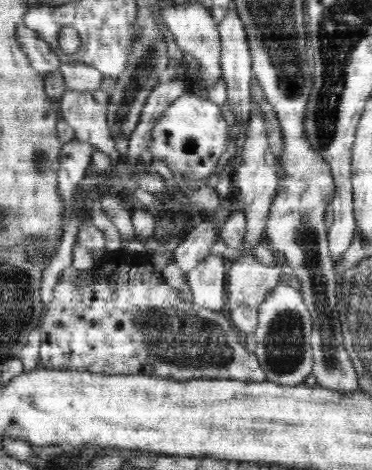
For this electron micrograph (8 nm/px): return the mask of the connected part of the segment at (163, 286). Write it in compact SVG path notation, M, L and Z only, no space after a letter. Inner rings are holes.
M124 252L120 256L106 256L100 264L91 272L92 284L77 286L76 278L80 270L73 266L67 267L59 274L59 279L54 288L54 298L48 303L46 314L40 322L39 334L41 336L39 363L49 369L62 369L65 371L90 371L101 375L148 375L168 377L174 380L188 380L192 378L214 378L242 381L267 380L267 373L260 367L260 362L253 354L246 354L246 350L236 342L237 332L234 332L231 321L222 314L208 308L196 307L194 303L182 298L178 289L171 288L165 281L162 273L156 271L146 256L134 256Z

